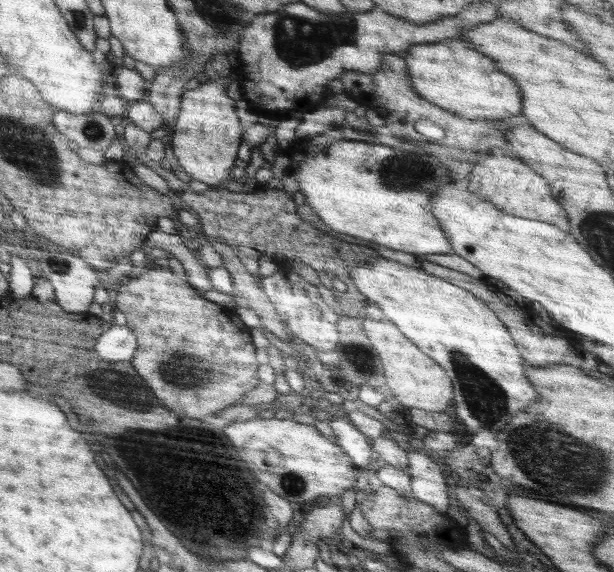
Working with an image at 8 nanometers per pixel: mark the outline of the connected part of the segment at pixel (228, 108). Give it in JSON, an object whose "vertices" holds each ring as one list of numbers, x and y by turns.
{"vertices":[[233,77,208,80,194,90,185,90,181,98,181,106,170,141,170,157,191,179,206,183,212,188,221,187,222,183,232,181,231,171,236,167,235,161,239,147,243,141,244,127,236,113,237,102,226,92]]}

